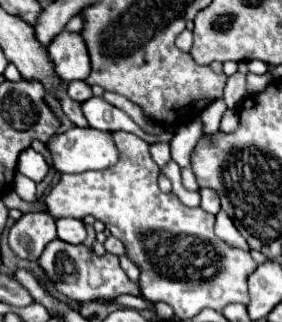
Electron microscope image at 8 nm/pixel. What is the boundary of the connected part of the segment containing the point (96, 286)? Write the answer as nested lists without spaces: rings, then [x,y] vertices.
[[[50,241],[46,249],[42,251],[42,257],[38,259],[46,275],[54,281],[56,289],[64,293],[66,297],[72,297],[76,301],[98,301],[98,299],[114,299],[122,293],[140,295],[138,283],[132,283],[126,273],[122,271],[118,257],[106,253],[104,257],[98,257],[92,249],[84,245],[70,245],[66,241]]]

